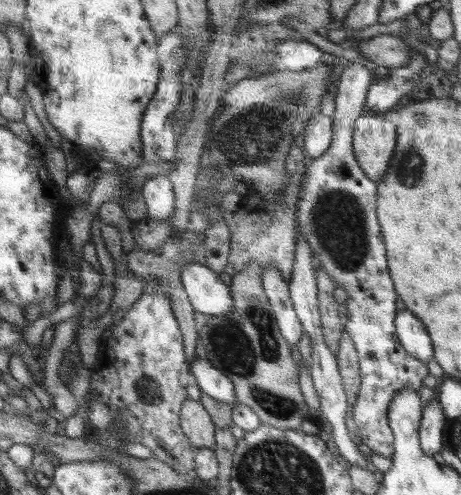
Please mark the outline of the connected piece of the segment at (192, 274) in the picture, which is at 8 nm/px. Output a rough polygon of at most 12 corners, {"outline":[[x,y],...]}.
{"outline":[[185,264],[180,285],[206,316],[233,308],[230,287],[203,264]]}

